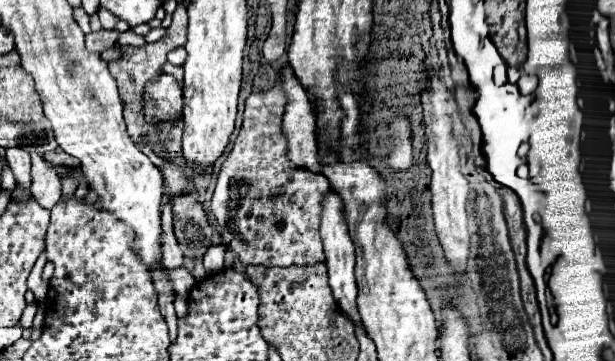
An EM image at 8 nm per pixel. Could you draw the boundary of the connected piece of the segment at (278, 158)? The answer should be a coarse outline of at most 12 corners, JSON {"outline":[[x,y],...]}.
{"outline":[[282,78],[250,94],[210,204],[242,264],[312,266],[322,174],[294,166]]}

